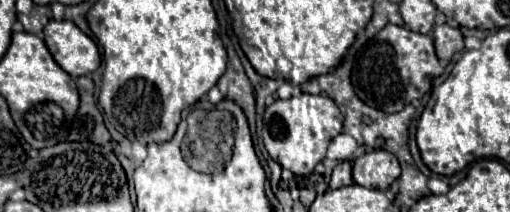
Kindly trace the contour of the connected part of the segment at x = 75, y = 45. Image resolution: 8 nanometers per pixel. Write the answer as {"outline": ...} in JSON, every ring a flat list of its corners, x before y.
{"outline":[[50,20,44,28,44,42,54,60,74,78,94,72,102,62,96,42,70,20]]}

